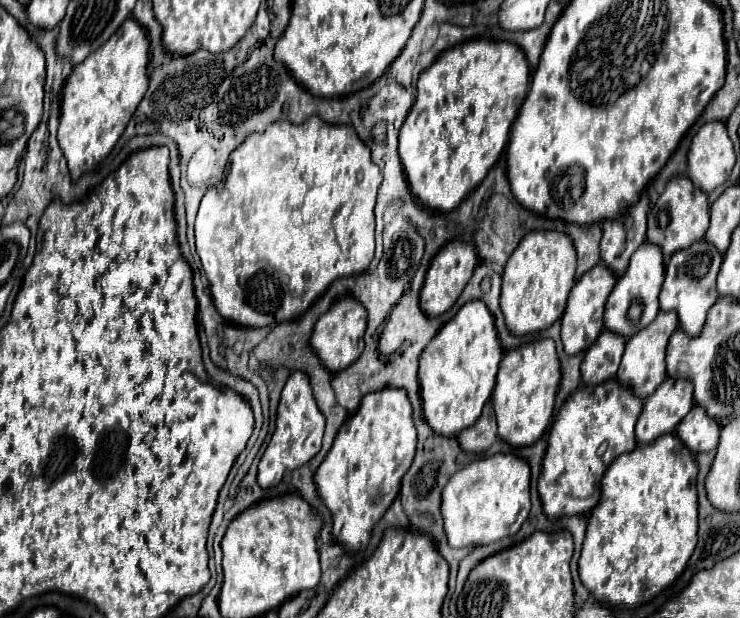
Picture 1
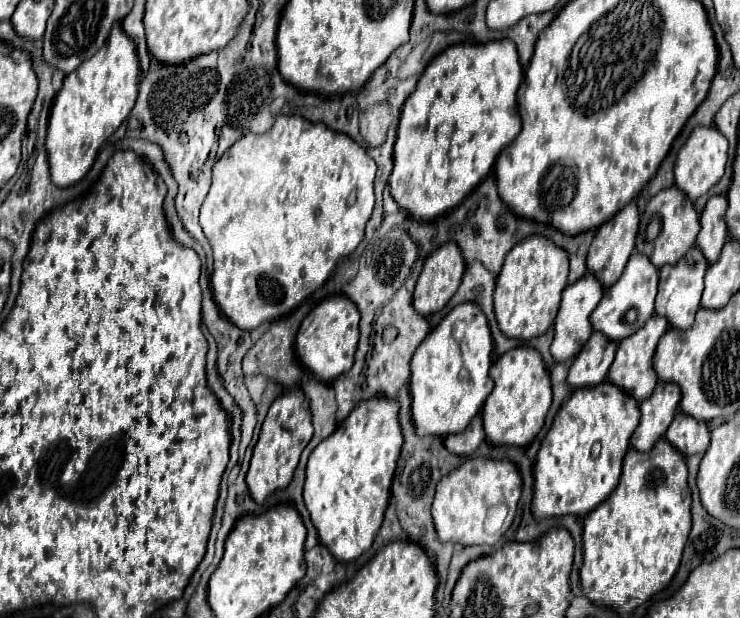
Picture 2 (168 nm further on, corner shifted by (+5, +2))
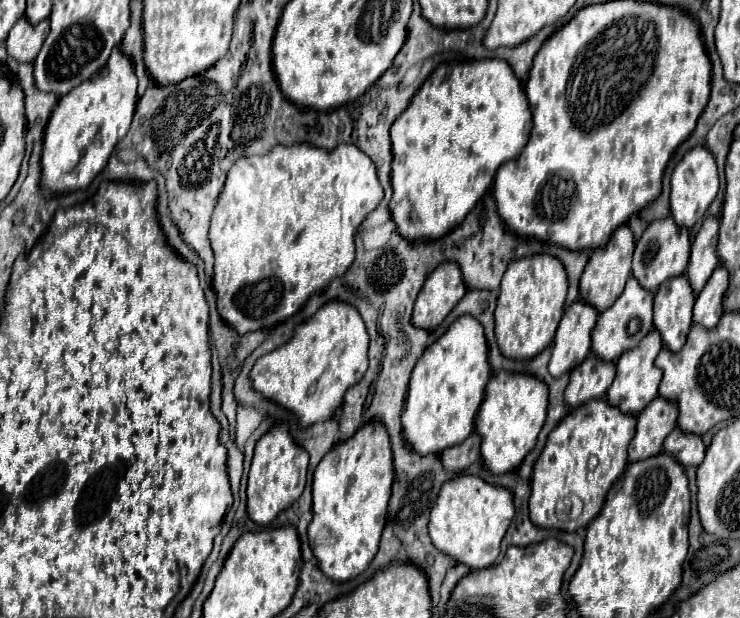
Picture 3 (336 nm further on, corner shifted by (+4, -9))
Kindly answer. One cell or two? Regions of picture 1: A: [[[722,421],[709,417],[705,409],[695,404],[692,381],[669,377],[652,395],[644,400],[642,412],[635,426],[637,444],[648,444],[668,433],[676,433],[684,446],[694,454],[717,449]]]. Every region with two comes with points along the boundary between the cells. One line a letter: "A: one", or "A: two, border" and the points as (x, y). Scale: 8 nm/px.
A: two, border (695, 404), (675, 427), (675, 432)

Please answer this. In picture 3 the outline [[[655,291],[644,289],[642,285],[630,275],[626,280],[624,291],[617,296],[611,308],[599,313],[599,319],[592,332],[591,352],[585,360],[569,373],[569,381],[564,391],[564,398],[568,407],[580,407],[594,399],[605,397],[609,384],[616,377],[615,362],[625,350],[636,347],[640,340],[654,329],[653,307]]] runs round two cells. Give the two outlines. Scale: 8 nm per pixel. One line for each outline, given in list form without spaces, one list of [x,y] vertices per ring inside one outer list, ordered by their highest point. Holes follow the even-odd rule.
[[[630,275],[626,280],[624,291],[617,296],[611,308],[599,313],[599,319],[592,332],[591,352],[602,360],[617,362],[625,350],[636,347],[640,340],[654,329],[653,307],[655,291],[644,289],[642,285]]]
[[[594,352],[585,356],[585,360],[569,373],[569,381],[564,391],[568,407],[580,407],[594,399],[605,397],[609,384],[616,377],[616,364],[602,360]]]

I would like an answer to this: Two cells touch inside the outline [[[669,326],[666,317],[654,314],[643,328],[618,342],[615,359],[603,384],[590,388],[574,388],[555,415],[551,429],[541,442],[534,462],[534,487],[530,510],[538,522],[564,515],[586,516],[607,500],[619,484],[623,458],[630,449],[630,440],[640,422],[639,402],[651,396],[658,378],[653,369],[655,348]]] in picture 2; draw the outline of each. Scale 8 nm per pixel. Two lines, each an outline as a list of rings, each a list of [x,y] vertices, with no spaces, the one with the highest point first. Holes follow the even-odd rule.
[[[654,314],[646,321],[646,325],[643,325],[643,328],[638,329],[631,336],[618,342],[615,359],[611,365],[610,372],[608,372],[607,380],[623,390],[623,393],[627,393],[627,396],[635,398],[638,403],[650,397],[657,386],[659,380],[655,374],[655,369],[653,369],[652,360],[654,360],[655,348],[657,348],[659,339],[667,332],[668,328],[666,317]]]
[[[606,380],[590,388],[574,388],[555,415],[552,427],[543,438],[536,460],[533,461],[535,482],[530,510],[535,520],[539,522],[564,515],[584,517],[596,506],[602,505],[619,484],[623,458],[630,449],[631,436],[639,422],[638,401],[627,396],[611,381]]]

